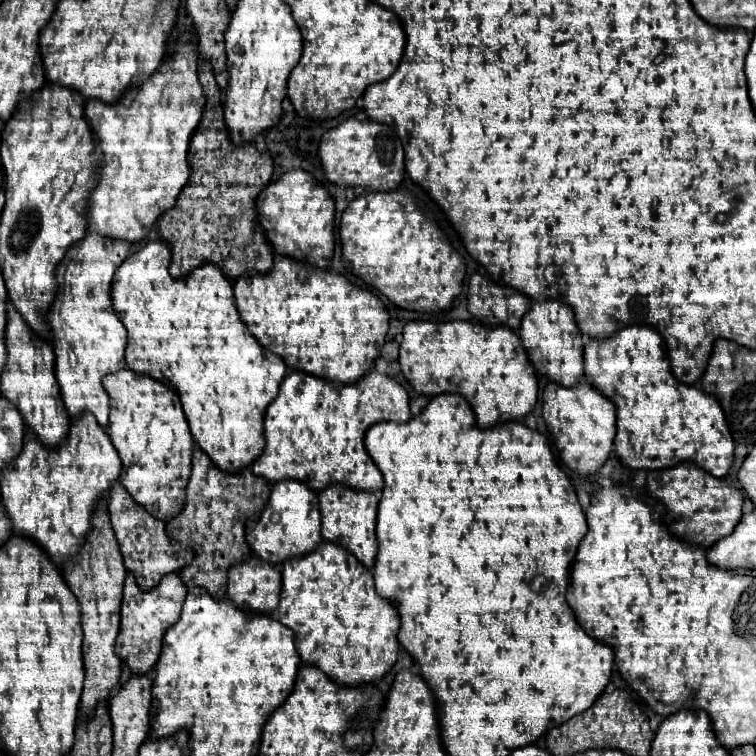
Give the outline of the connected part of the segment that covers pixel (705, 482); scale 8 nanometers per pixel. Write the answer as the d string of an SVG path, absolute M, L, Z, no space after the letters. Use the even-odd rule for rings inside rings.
M684 461L670 469L650 471L648 493L658 501L664 501L664 505L668 505L668 517L664 521L668 521L672 533L684 537L686 541L696 541L704 547L710 547L720 537L732 533L732 529L738 525L742 517L744 493L728 485L726 479L718 479L690 461Z

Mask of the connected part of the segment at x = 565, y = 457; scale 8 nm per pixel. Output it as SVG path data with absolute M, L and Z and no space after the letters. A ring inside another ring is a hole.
M586 379L572 387L550 381L542 393L542 417L548 425L560 459L572 471L580 475L596 473L610 457L616 435L616 407Z

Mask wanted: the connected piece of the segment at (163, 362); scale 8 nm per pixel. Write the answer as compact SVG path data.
M164 239L146 241L116 269L112 279L112 301L116 315L128 331L126 363L136 373L146 373L164 381L164 385L176 387L196 445L212 457L216 467L240 471L262 453L264 409L274 401L286 375L286 365L276 353L258 345L256 337L252 337L248 327L240 321L232 283L216 265L206 263L194 269L186 279L174 279L168 273L170 255L172 249Z

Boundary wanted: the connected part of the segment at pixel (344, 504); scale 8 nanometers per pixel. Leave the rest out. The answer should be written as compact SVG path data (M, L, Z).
M328 485L318 493L320 497L320 513L322 513L322 537L332 541L358 557L358 561L372 569L378 541L376 541L376 511L378 511L378 497L372 491L358 491L346 485Z

